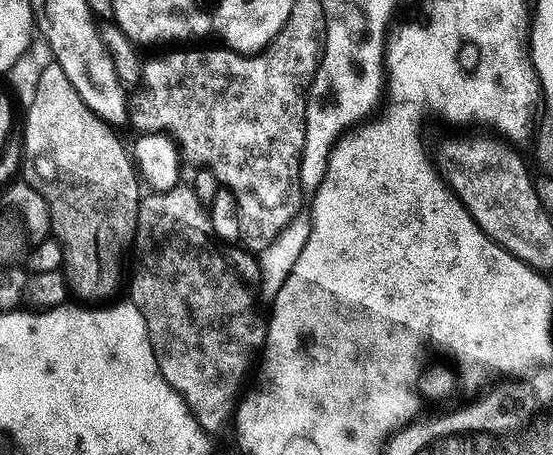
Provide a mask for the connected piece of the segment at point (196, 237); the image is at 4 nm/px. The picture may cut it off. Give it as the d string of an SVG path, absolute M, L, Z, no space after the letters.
M178 185L165 192L157 192L150 190L148 193L142 194L141 204L139 205L139 213L137 214L137 234L135 236L135 251L137 247L137 268L133 271L133 280L128 280L127 291L129 287L128 298L139 309L139 313L143 313L143 321L147 325L147 333L149 340L153 346L155 353L155 361L159 373L166 379L178 393L185 398L185 404L189 410L193 412L195 421L200 425L206 433L214 433L225 422L232 420L235 415L235 404L238 402L239 396L242 394L243 386L241 382L245 379L245 374L250 374L251 368L254 366L255 360L258 358L259 352L265 346L265 329L266 324L257 316L257 311L253 308L253 295L255 299L255 288L261 281L261 269L258 260L244 246L230 245L222 243L218 239L215 229L211 229L211 221L209 220L208 210L201 204L199 197L195 197L192 186Z

